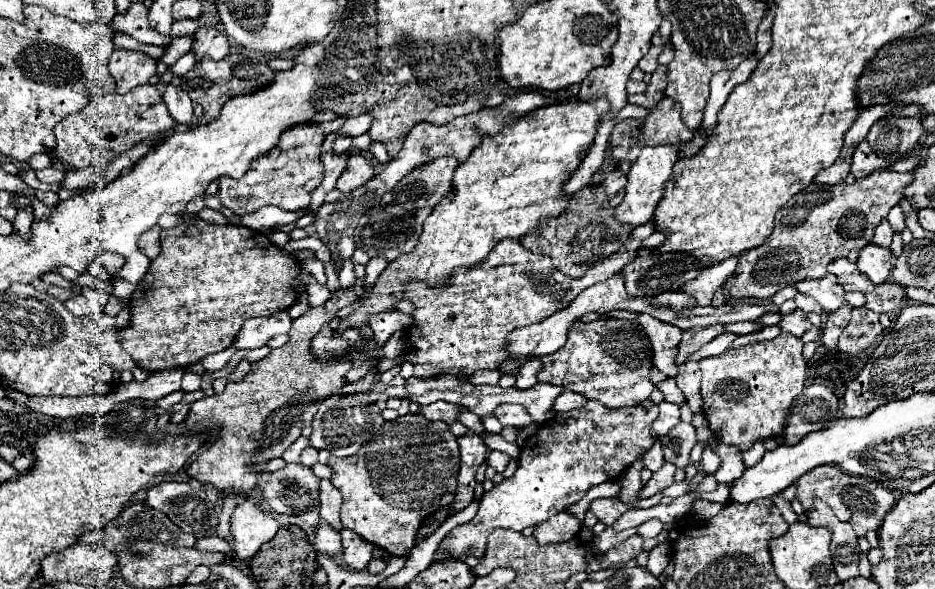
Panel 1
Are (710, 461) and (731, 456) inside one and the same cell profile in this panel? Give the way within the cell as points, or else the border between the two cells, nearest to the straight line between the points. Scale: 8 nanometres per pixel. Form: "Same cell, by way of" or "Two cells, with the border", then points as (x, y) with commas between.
Two cells, with the border (709, 445), (714, 450), (714, 453), (718, 455), (721, 461), (720, 468), (713, 474)

